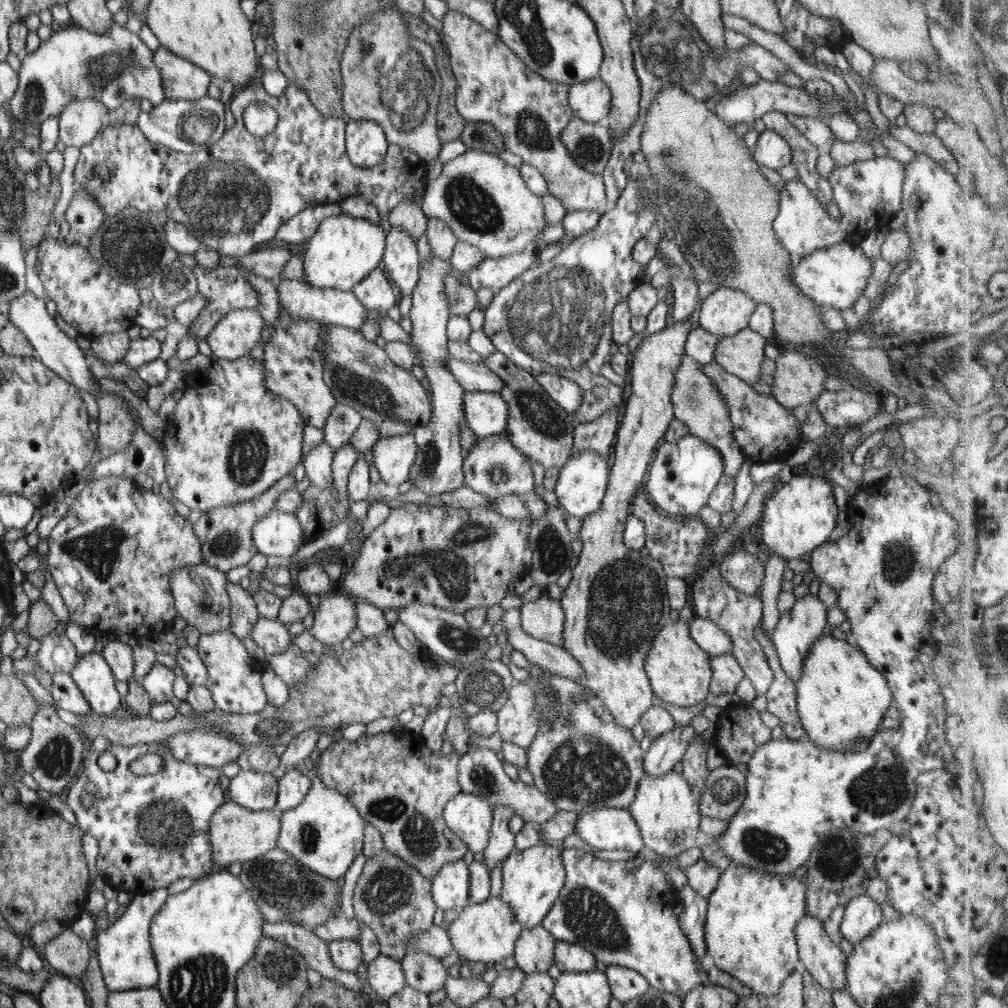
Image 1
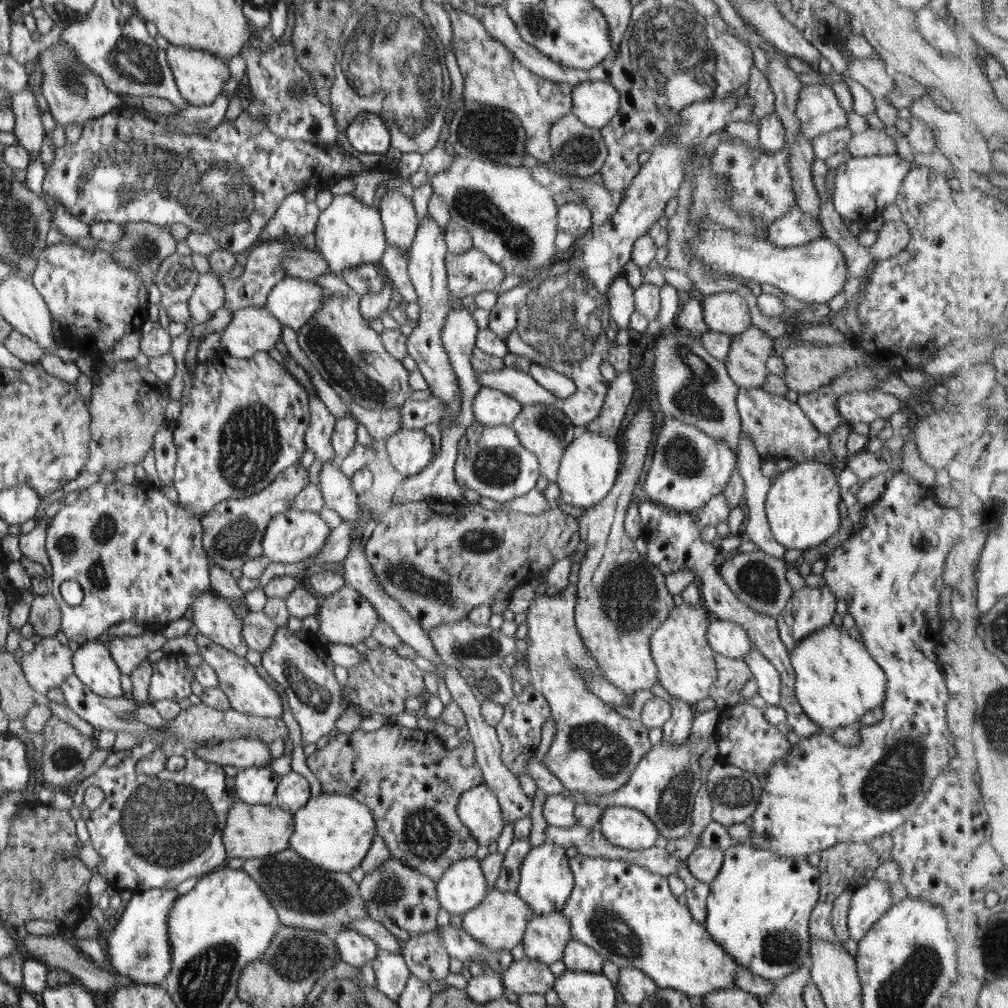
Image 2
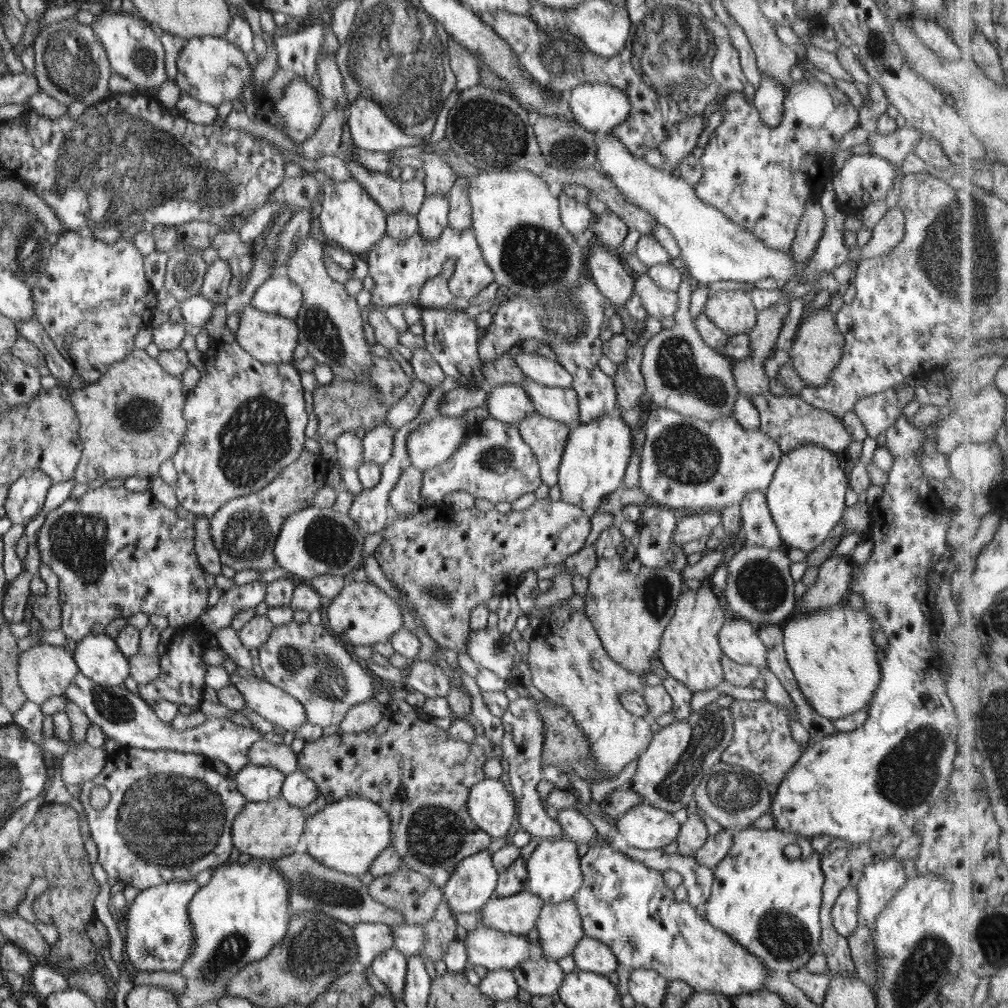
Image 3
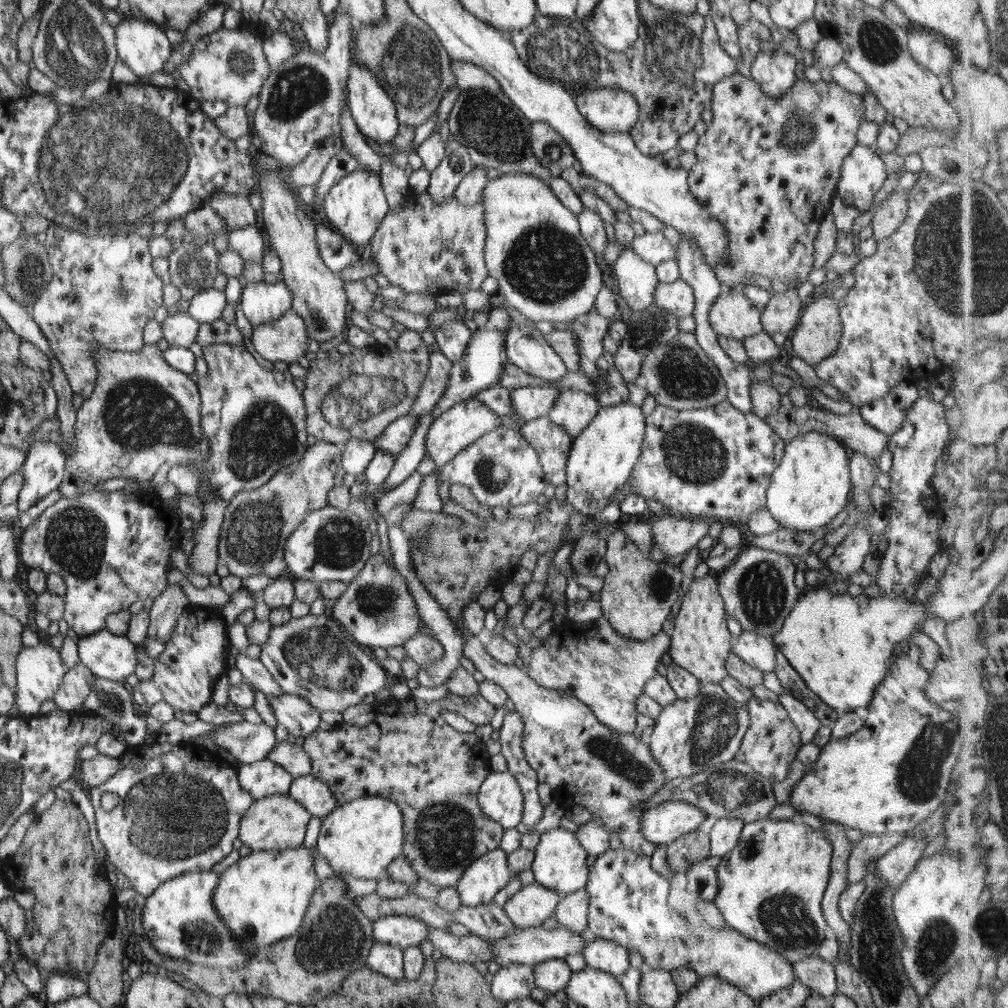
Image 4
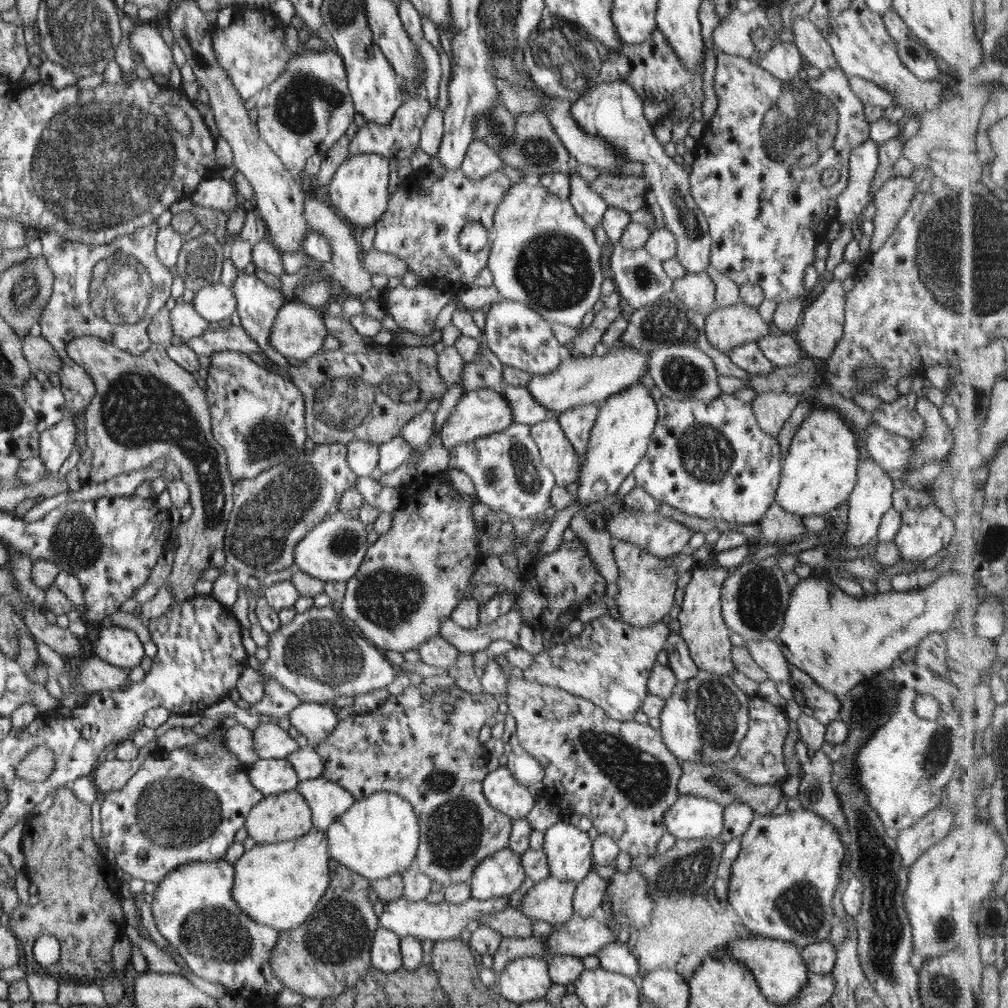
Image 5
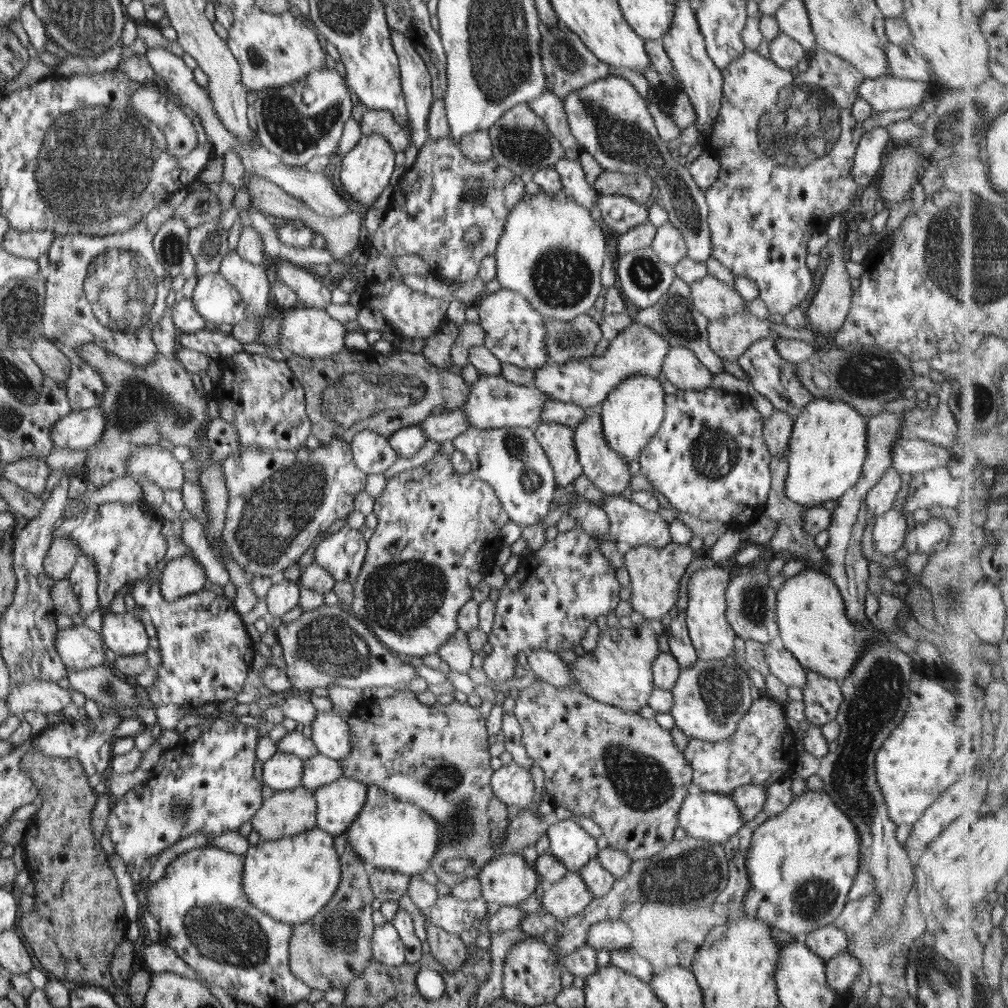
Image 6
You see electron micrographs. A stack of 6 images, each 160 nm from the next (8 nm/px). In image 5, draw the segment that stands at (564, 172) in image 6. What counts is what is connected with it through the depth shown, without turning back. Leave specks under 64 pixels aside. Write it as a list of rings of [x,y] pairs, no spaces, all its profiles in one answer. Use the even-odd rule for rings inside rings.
[[[578,173],[569,174],[571,189],[567,198],[574,207],[576,214],[583,218],[587,225],[594,230],[595,226],[603,219],[607,209],[607,202],[589,187],[589,182]]]

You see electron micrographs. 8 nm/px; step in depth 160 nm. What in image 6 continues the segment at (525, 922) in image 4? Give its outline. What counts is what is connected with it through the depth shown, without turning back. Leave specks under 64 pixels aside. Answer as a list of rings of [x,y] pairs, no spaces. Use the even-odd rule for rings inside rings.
[[[568,873],[562,880],[545,886],[542,908],[560,922],[566,922],[568,918],[582,914],[593,899],[579,873]]]

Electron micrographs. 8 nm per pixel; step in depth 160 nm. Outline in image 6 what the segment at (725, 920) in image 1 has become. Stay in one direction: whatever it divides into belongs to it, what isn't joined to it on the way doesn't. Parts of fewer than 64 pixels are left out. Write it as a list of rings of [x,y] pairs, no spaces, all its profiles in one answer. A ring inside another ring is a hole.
[[[802,792],[774,817],[754,827],[746,855],[750,888],[744,913],[799,937],[834,924],[848,901],[860,859],[860,834],[826,792]]]

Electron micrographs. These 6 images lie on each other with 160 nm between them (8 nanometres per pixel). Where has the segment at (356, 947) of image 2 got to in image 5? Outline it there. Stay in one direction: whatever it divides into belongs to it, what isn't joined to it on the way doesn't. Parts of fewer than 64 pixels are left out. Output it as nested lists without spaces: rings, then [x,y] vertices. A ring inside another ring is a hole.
[[[508,897],[488,899],[484,901],[470,898],[462,904],[455,905],[446,901],[439,903],[431,903],[426,899],[419,901],[408,901],[404,898],[395,901],[385,901],[383,913],[379,918],[380,924],[385,929],[395,932],[401,939],[405,936],[414,936],[419,941],[431,940],[444,941],[448,939],[459,938],[460,933],[465,928],[473,929],[479,925],[479,918],[483,914],[492,914],[508,908]]]

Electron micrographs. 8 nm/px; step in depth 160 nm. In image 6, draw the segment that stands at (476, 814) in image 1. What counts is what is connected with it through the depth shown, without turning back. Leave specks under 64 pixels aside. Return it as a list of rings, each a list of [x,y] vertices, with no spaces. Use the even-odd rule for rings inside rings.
[[[508,762],[493,772],[490,780],[492,792],[502,804],[527,807],[534,800],[534,782],[531,770],[518,766],[516,762]]]

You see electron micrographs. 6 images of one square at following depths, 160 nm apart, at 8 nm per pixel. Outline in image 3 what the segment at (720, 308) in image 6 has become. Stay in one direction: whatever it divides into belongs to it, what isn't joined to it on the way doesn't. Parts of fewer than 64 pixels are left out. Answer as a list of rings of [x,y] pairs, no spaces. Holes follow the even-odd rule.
[[[647,274],[636,276],[635,293],[640,296],[640,304],[644,306],[647,314],[654,318],[673,318],[678,311],[677,292],[668,292],[658,287]]]

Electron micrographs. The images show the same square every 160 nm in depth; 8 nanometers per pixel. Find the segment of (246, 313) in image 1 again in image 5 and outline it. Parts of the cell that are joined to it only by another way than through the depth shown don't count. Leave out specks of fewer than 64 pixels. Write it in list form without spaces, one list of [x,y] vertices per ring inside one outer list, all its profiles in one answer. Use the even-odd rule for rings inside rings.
[[[286,304],[278,310],[274,325],[270,333],[271,345],[277,350],[280,356],[285,358],[296,358],[305,361],[317,352],[323,350],[324,338],[329,332],[324,326],[324,313],[320,313],[314,308],[308,308],[304,304]]]

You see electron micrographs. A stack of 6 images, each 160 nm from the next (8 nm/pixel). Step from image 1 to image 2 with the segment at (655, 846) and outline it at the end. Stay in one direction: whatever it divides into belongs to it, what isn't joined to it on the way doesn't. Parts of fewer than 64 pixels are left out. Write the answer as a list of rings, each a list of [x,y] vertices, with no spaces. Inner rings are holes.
[[[718,707],[709,711],[702,711],[698,714],[693,720],[692,734],[690,734],[688,740],[686,740],[684,744],[680,744],[680,746],[674,746],[674,744],[670,744],[670,742],[666,742],[666,744],[660,742],[660,744],[656,744],[656,746],[651,746],[651,750],[647,754],[644,754],[642,760],[638,762],[636,770],[630,775],[630,780],[628,780],[622,788],[618,788],[614,794],[602,794],[602,796],[598,796],[598,794],[592,796],[592,794],[590,794],[588,798],[586,798],[586,796],[580,796],[580,794],[570,794],[570,792],[562,786],[560,780],[544,765],[540,764],[536,757],[526,763],[526,772],[528,772],[528,775],[538,784],[538,789],[544,791],[547,796],[563,795],[564,797],[570,797],[572,800],[575,800],[576,804],[584,803],[590,806],[600,805],[603,807],[621,805],[640,810],[641,813],[647,814],[648,818],[652,819],[652,822],[655,822],[656,828],[658,828],[661,834],[659,845],[665,845],[669,840],[686,836],[692,826],[692,809],[695,804],[694,800],[696,794],[698,793],[698,789],[700,789],[700,776],[702,773],[700,757],[708,750],[708,747],[717,743],[716,728],[718,727],[718,714]]]

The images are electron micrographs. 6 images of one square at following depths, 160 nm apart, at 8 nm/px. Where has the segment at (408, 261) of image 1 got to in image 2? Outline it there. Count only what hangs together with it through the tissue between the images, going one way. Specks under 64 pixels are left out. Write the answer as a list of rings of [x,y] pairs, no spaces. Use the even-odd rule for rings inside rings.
[[[398,190],[388,191],[381,199],[379,213],[387,246],[396,246],[402,254],[409,254],[419,225],[413,202]]]

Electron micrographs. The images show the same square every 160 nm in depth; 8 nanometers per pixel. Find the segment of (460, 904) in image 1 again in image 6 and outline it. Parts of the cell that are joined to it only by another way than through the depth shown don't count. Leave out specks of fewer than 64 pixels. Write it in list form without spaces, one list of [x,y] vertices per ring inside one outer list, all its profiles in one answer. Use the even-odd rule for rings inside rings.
[[[507,853],[490,860],[482,867],[478,877],[481,884],[481,896],[488,902],[516,906],[519,902],[534,894],[536,886],[538,886],[539,874],[526,864],[522,855]]]

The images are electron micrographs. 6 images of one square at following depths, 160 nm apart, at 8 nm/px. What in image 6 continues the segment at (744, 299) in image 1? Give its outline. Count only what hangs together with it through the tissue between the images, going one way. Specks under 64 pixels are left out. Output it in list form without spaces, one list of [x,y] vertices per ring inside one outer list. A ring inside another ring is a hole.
[[[748,312],[708,322],[707,339],[710,348],[722,359],[737,359],[753,342],[766,336],[776,336],[776,326]]]

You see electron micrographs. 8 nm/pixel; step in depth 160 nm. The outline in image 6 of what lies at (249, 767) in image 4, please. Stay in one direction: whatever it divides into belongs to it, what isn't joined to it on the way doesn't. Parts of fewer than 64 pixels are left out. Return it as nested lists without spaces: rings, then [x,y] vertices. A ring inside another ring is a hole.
[[[277,752],[262,766],[262,784],[272,792],[301,787],[304,761],[294,754]]]

